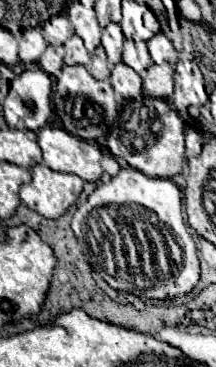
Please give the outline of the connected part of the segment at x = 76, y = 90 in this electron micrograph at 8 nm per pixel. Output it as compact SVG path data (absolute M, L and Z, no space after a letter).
M63 66L61 78L55 84L53 94L53 106L55 114L61 118L65 130L73 136L79 136L83 140L97 140L107 134L109 126L117 118L119 102L115 98L115 90L107 80L95 80L85 66Z

